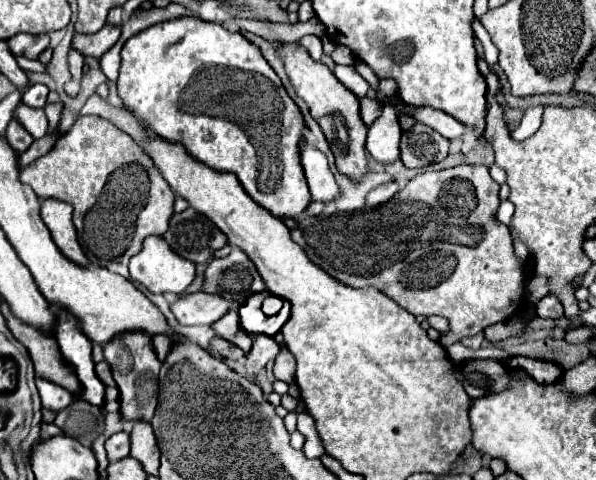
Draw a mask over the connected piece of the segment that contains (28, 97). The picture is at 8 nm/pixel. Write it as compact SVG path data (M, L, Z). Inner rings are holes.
M32 84L24 94L22 102L30 108L44 108L46 106L46 96L48 96L48 86L44 84Z

